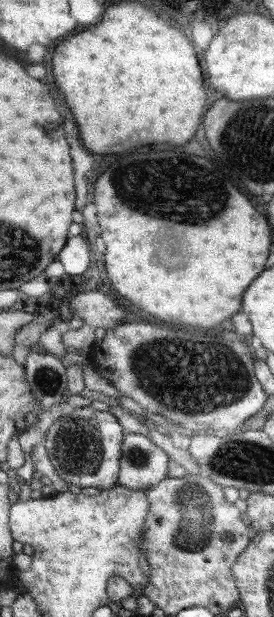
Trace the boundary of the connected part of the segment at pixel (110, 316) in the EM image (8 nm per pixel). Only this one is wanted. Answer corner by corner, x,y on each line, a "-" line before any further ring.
84,292
70,300
73,314
78,314
84,322
84,326
104,329
105,332
116,329
127,323
124,312
112,304
110,298
106,298
100,292

